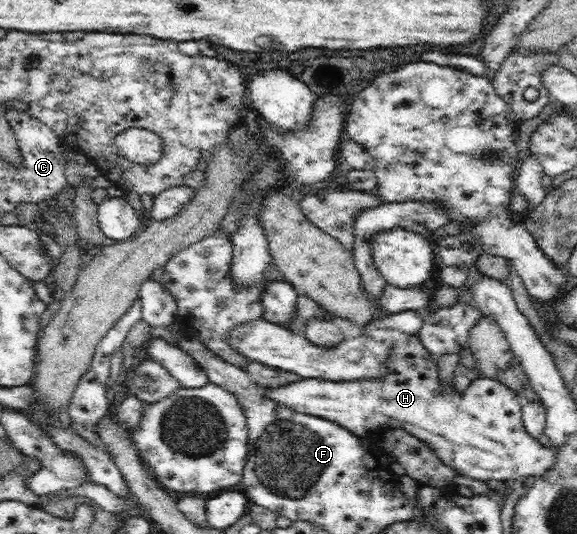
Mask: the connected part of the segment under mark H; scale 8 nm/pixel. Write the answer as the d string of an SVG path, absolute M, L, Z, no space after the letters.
M409 334L409 337L397 341L389 350L389 358L385 362L387 372L383 372L377 378L346 382L303 379L283 388L266 389L265 395L285 408L333 421L361 437L365 432L375 429L393 427L403 429L419 440L425 441L437 453L437 457L445 465L453 467L457 474L470 476L475 480L507 481L527 476L534 476L537 479L551 468L557 448L545 447L538 438L529 435L523 425L524 400L505 384L489 377L479 376L471 381L463 394L455 391L455 385L446 388L443 394L442 385L439 383L439 369L433 361L433 355L423 346L417 334Z

